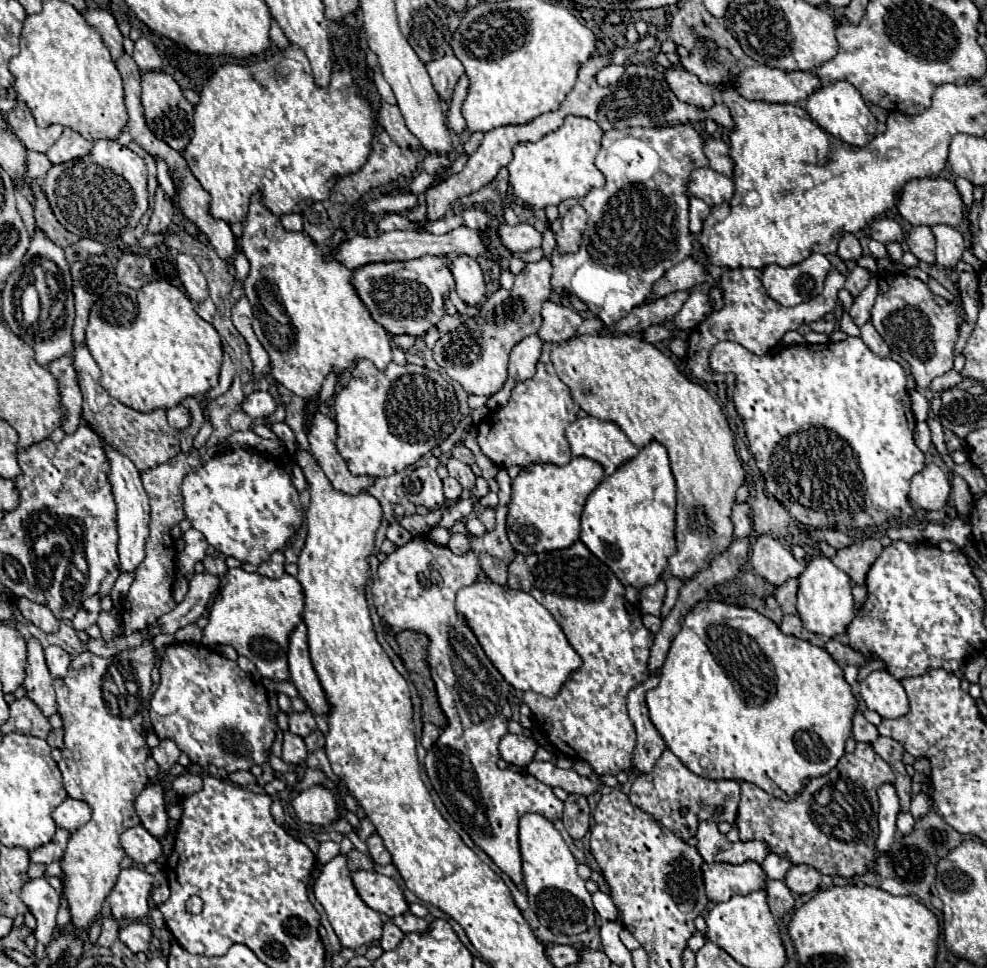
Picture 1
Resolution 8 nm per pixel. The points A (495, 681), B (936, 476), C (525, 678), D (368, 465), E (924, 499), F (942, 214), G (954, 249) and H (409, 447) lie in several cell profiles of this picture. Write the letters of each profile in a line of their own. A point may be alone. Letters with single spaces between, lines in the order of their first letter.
A
B E
C
D H
F
G

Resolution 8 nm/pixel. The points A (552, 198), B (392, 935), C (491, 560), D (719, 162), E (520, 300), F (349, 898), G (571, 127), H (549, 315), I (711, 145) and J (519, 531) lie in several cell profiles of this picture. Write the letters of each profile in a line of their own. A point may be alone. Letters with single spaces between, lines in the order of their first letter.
A G
B
C
D I
E
F
H
J

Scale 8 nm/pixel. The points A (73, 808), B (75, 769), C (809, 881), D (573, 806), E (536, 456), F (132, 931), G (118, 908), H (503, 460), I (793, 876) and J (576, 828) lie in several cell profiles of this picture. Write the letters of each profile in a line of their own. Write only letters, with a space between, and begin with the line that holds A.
A
B
C I
D J
E H
F
G

